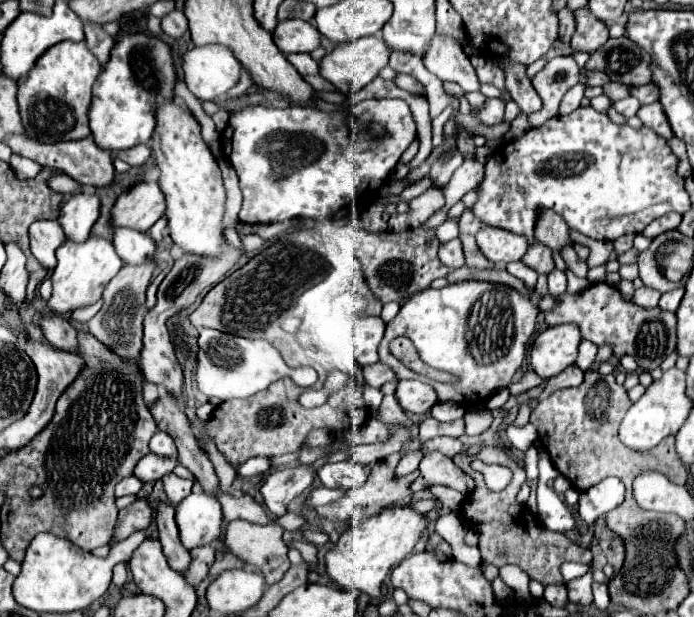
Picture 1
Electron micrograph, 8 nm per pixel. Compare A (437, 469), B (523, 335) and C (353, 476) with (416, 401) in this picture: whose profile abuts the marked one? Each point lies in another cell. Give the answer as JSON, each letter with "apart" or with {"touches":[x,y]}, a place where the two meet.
{"A":"apart","B":{"touches":[425,382]},"C":"apart"}

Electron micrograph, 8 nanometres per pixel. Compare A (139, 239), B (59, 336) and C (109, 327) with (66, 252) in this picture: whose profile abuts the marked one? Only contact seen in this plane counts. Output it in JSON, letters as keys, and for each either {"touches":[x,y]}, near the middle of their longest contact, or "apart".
{"A":{"touches":[116,252]},"B":{"touches":[58,313]},"C":{"touches":[110,280]}}

